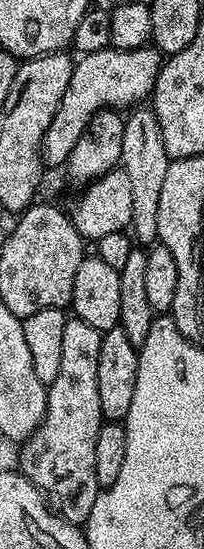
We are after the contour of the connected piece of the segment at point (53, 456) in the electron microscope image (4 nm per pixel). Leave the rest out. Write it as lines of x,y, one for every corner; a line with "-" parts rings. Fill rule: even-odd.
75,316
69,317
66,324
66,332
62,336
62,365
58,371
58,376
48,385
48,399
46,400
46,412
44,419
41,420
40,426
28,438
25,438
20,450
20,466
18,465
19,473
32,481
32,483
46,495
47,501
50,503
53,510
60,515
61,518
71,524
71,526
83,527
84,523
88,521
90,516
90,508
94,508
94,500
96,495
100,493
101,487
98,480
94,476
94,448
98,444
98,432
100,431
102,423
105,421
104,413
102,412
102,404
98,404
98,355
102,349
102,333
99,330
90,328
90,324
86,324
86,320
77,318

